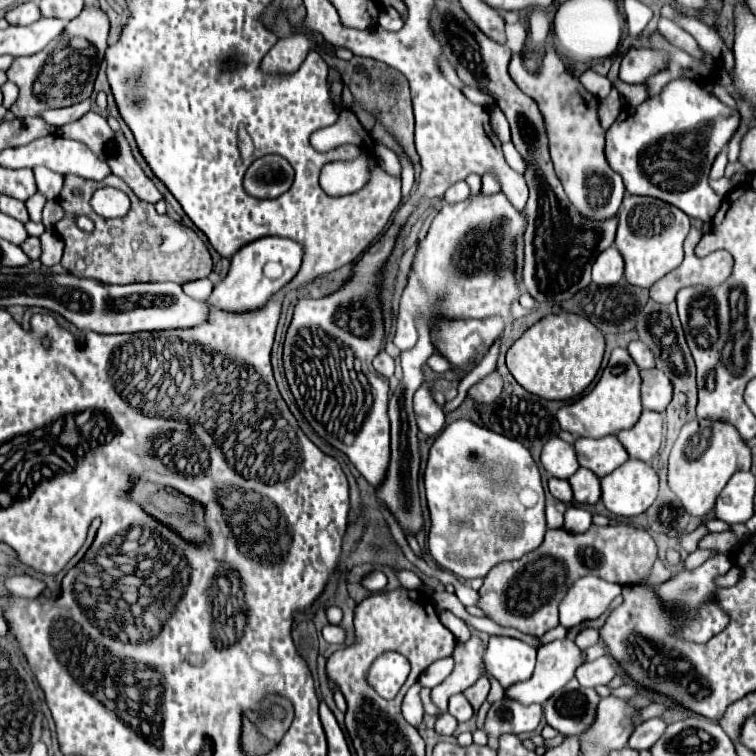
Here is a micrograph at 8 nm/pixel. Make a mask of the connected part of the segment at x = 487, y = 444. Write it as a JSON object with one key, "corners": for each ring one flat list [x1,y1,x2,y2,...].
{"corners":[[472,420,452,422,434,440,424,486,432,520,430,556,458,578,484,578,492,566,520,560,544,540,544,488,530,450]]}

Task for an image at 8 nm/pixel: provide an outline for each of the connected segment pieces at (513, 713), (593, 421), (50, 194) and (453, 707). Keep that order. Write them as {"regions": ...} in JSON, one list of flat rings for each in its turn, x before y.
{"regions":[[[504,696,502,700,494,702,486,714,484,730,488,734,488,740,494,742,502,734,524,734,536,730,536,726,542,720,542,706,530,704,524,706,516,700,510,700]],[[614,348,608,360,608,366,604,368,598,384,594,390,580,400,576,400,572,406,562,406,558,410,558,422,560,428,576,434,576,436,588,436,588,438,602,438,608,434,618,434,624,428,630,428,638,422,642,414,642,402,640,402,640,370,636,362,630,358,626,348]],[[36,166,34,168,34,178,36,178,36,186,38,192,42,192,48,200,58,198,62,186,64,186,64,176,52,170,46,170,44,166]],[[454,694,454,696,450,698,448,712,450,712,458,722,468,722,468,720,474,716,474,710,472,710,472,706,470,706,470,702,466,700,464,694]]]}

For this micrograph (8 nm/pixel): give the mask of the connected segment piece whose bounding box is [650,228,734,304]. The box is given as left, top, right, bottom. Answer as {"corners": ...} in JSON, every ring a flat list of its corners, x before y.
{"corners":[[692,228,690,234,688,234,686,240,684,240,684,248,686,248,686,258,684,258,684,262,682,262,678,268,674,268,672,272,668,272,664,278,660,278,660,280,650,288,650,298,652,298,654,302,658,302,658,304,670,304,670,302,676,300,676,294,678,294,682,288,688,288,688,286,716,288,716,286,720,286,720,284,724,284,724,282,728,280,728,276,732,274,734,258,732,258,728,252,724,252,724,250,712,252,712,254,708,254,706,258,698,258,698,256,694,254,694,248,696,248,696,244,700,242,700,238,702,238,702,232,700,232,698,228]]}

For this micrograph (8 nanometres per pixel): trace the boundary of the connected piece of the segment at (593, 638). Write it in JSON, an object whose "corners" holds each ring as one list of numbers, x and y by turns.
{"corners":[[584,628,578,636,576,636,576,644,582,648,582,650,586,650,586,648,590,648,590,646,594,646,596,642,600,640,600,634,598,634,598,630,592,630,592,628]]}

